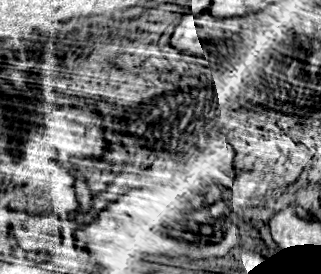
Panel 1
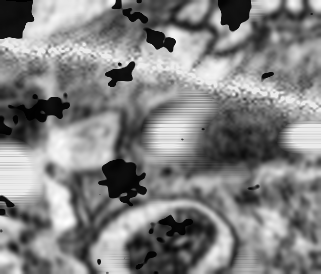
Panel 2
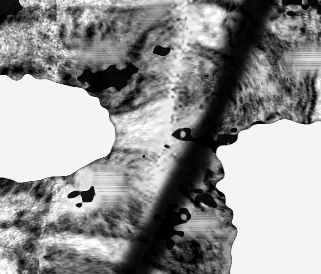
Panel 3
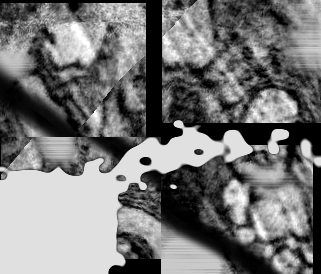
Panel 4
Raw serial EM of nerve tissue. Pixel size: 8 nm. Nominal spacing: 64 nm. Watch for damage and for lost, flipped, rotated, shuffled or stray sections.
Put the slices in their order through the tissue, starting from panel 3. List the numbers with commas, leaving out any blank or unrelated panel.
3, 4, 2, 1

